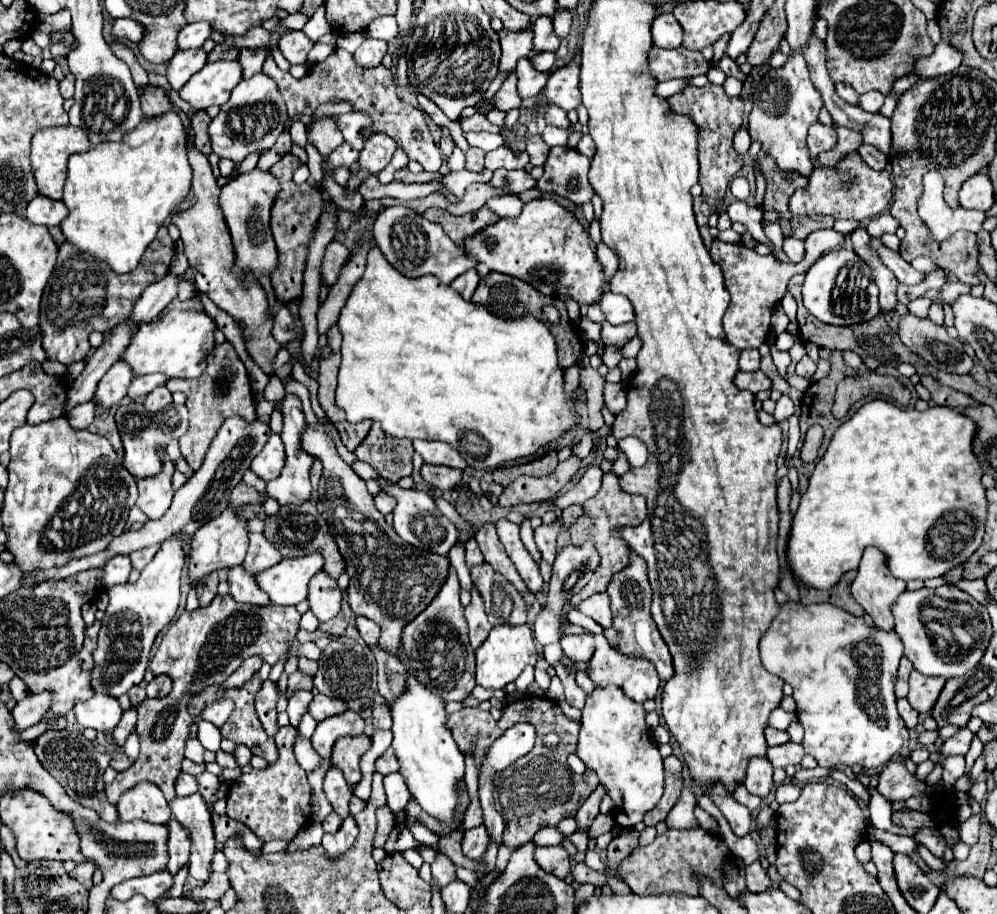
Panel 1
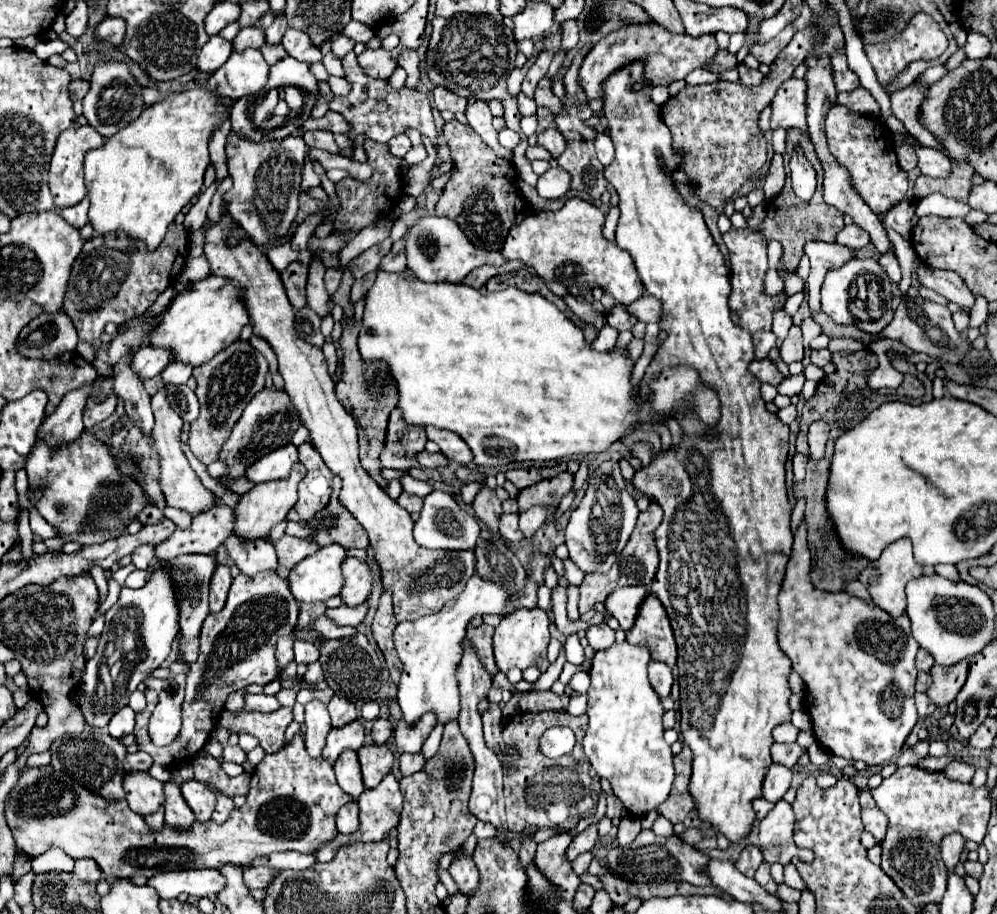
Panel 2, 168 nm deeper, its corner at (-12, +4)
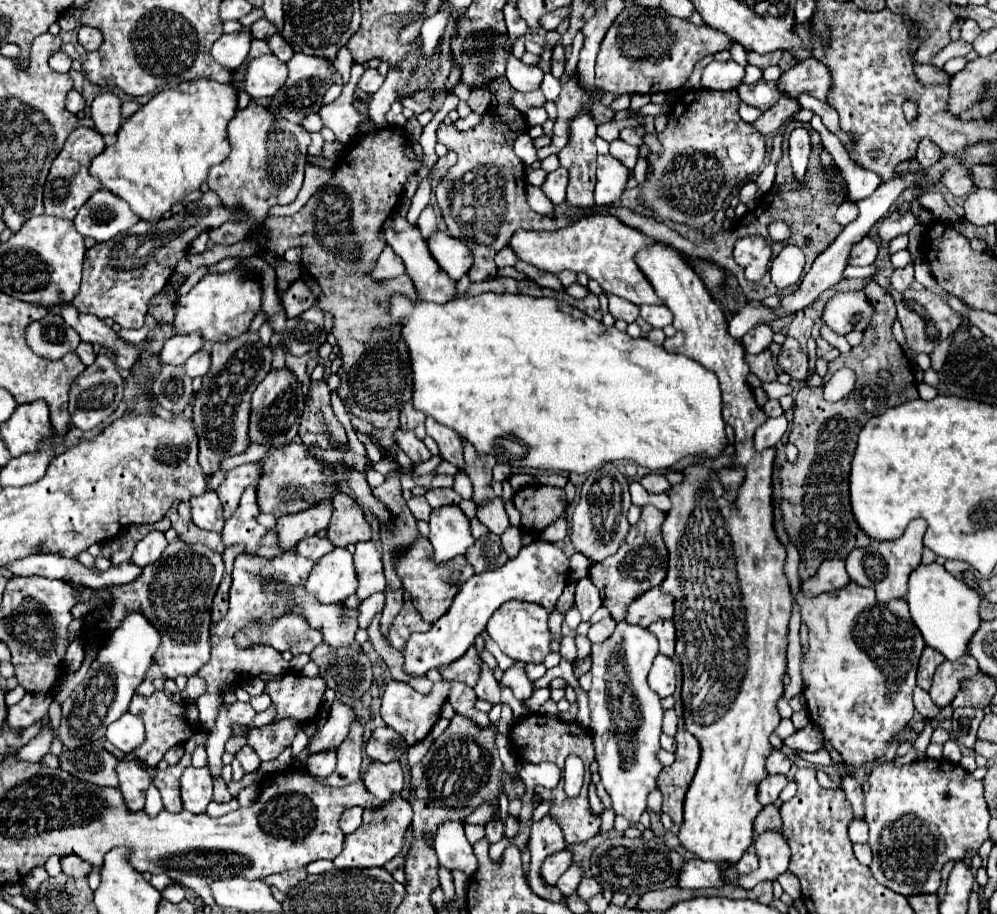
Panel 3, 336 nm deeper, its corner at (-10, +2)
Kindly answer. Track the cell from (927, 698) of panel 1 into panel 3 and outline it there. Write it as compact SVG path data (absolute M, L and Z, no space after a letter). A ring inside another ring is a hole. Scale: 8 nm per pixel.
M970 654L962 656L956 662L944 660L934 672L934 680L932 680L932 688L930 688L932 702L940 708L948 706L956 698L962 682L972 678L978 672L980 672L978 662Z

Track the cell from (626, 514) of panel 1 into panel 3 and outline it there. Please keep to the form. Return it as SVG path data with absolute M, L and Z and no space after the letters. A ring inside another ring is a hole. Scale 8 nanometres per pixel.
M644 506L640 520L630 528L630 534L622 542L618 554L606 558L606 562L592 564L588 568L588 576L592 578L592 584L600 590L602 604L610 610L610 614L616 622L624 620L628 602L632 602L634 598L638 598L646 590L660 586L666 576L668 552L666 552L666 546L660 536L660 526L664 522L664 516L666 514L656 510L654 506Z

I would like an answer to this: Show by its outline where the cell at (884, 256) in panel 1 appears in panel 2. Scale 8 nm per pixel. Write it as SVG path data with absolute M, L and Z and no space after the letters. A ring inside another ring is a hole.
M920 268L918 270L918 282L926 288L932 288L940 292L950 302L958 304L964 310L972 310L974 306L974 294L968 290L964 280L960 280L958 274L946 272L946 270L934 270L934 268Z

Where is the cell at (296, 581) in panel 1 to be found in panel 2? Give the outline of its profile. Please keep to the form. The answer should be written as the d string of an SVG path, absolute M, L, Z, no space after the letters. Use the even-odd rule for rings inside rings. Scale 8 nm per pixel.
M338 544L320 548L288 574L290 590L300 602L324 602L342 590L342 560L346 550Z

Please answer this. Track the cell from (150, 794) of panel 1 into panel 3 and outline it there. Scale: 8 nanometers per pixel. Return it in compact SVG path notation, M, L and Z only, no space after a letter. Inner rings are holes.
M120 760L116 766L118 780L120 780L120 790L124 794L126 806L132 812L144 810L144 800L146 800L146 790L150 786L150 776L146 770L136 766L134 762L124 762Z

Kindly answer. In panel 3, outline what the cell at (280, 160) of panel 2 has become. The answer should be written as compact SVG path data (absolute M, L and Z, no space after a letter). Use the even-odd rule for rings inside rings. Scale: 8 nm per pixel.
M258 104L238 110L228 124L230 154L208 172L208 186L220 196L228 210L244 214L240 220L264 220L272 206L286 206L296 200L304 180L304 164L308 156L310 134L288 120L274 120L272 114Z

